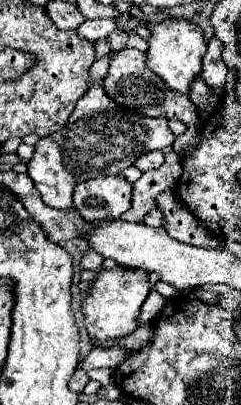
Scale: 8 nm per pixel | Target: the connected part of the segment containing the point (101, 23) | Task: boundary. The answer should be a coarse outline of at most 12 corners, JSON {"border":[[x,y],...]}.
{"border":[[87,19],[77,33],[99,41],[115,29],[115,19]]}

